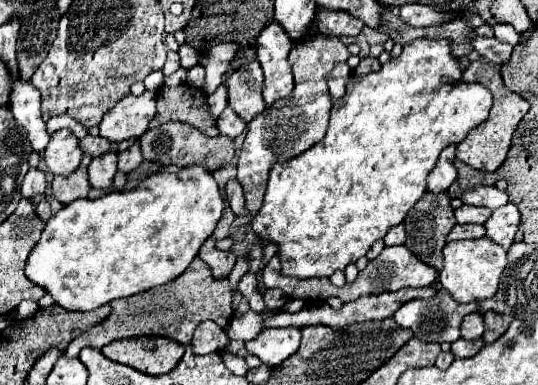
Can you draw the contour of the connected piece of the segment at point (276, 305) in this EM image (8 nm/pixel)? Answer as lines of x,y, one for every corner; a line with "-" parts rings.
278,288
267,289
264,296
264,302
270,311
281,310
287,298

